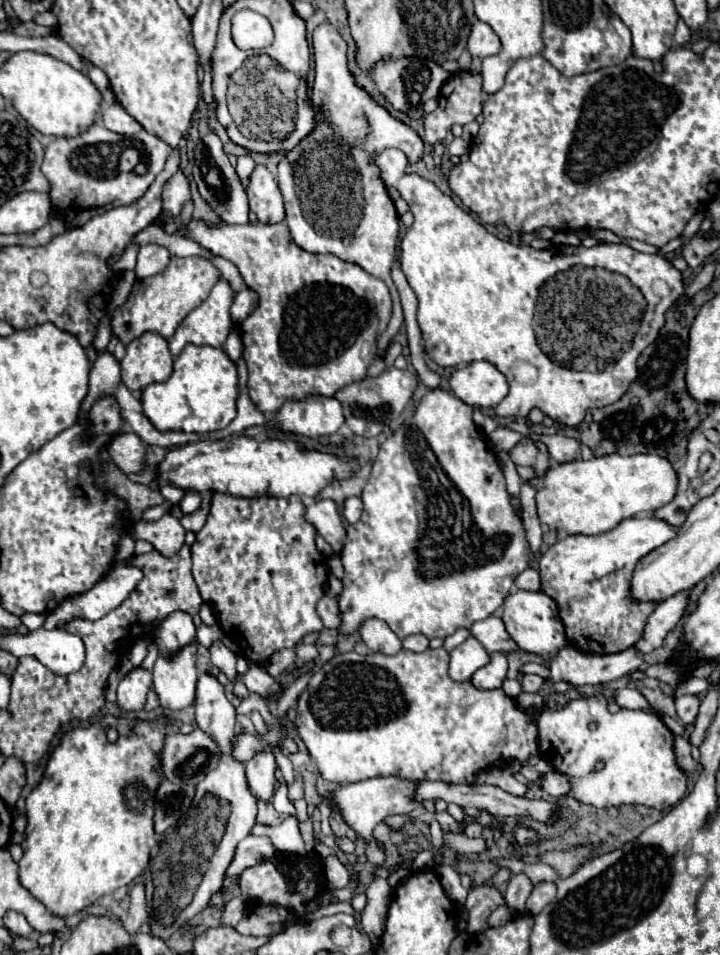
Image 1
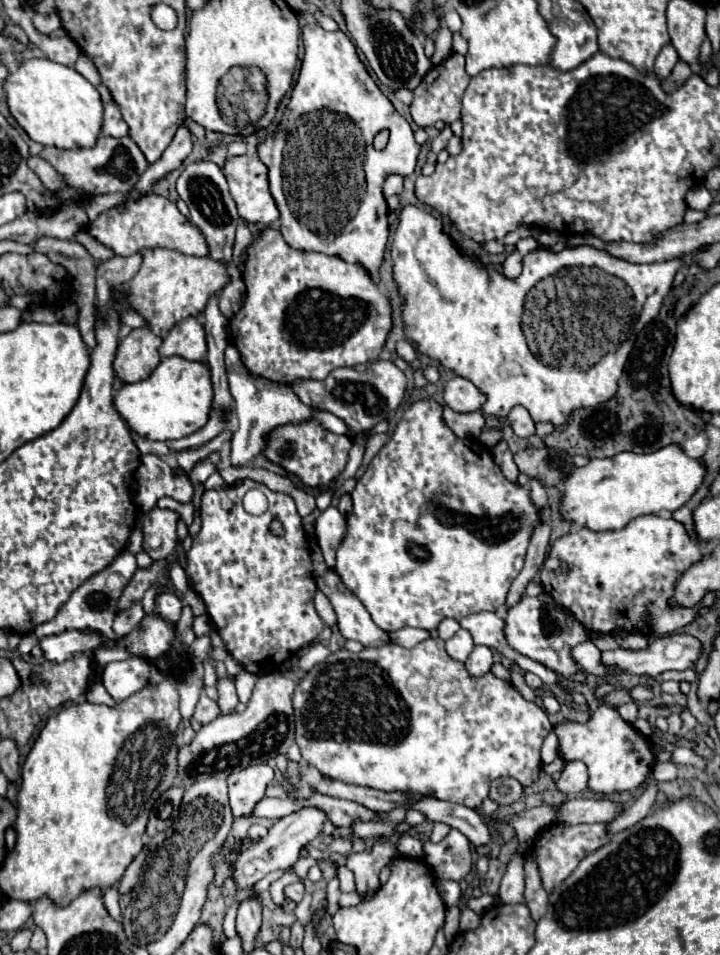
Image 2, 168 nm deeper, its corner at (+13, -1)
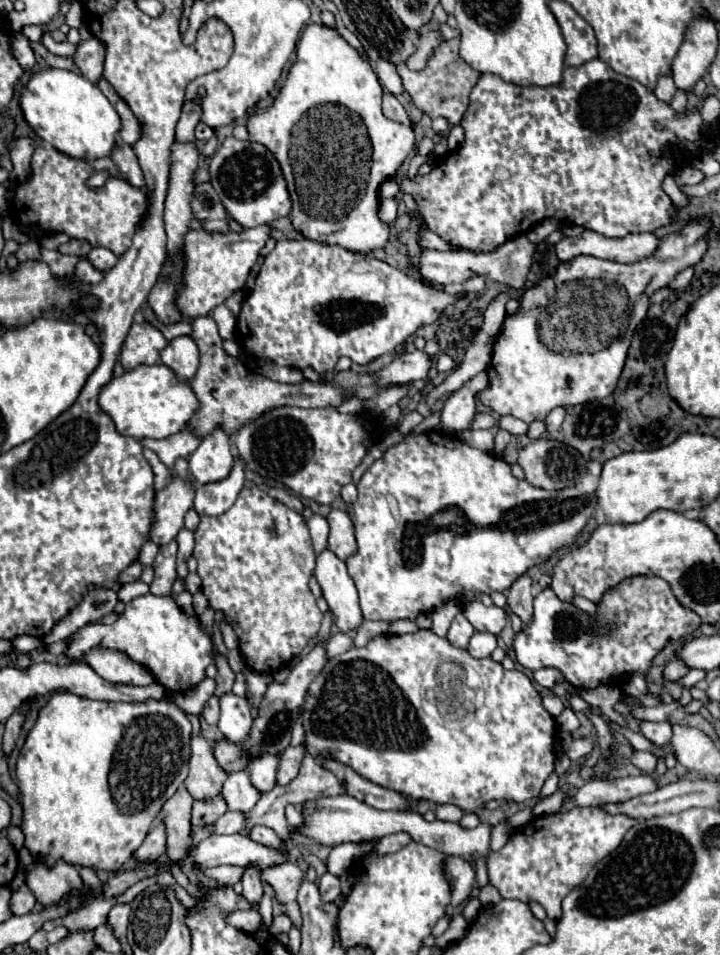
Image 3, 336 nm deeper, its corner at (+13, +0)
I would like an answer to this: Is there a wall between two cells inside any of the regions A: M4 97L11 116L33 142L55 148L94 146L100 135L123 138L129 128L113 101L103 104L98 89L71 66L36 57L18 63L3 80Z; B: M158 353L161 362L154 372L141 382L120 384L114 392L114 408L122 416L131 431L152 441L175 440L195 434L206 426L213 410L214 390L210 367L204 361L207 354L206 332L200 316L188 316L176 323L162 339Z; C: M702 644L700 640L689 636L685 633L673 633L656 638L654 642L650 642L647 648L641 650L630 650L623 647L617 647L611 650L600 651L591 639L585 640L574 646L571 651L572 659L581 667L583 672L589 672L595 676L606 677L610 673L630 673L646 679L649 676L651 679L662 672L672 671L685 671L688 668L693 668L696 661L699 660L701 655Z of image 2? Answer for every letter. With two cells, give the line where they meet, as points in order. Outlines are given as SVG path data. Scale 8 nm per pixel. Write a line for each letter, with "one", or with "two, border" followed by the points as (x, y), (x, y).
A: two, border (103, 104), (100, 123), (101, 134)
B: two, border (161, 357), (181, 355), (191, 360), (203, 360)
C: two, border (601, 651), (600, 662), (606, 666), (612, 666), (616, 671)

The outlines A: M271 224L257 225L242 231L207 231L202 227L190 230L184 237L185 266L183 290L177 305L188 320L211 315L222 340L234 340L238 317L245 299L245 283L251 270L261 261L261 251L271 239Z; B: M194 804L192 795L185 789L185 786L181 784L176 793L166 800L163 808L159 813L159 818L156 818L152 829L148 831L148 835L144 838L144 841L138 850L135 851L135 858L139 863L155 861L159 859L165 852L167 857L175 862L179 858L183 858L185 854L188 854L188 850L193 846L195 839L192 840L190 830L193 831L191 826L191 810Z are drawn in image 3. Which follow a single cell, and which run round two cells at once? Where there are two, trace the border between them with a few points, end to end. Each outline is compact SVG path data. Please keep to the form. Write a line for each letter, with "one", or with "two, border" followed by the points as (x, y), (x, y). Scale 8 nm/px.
A: two, border (244, 291), (241, 289), (233, 292), (211, 314)
B: two, border (158, 818), (166, 829), (165, 851)

